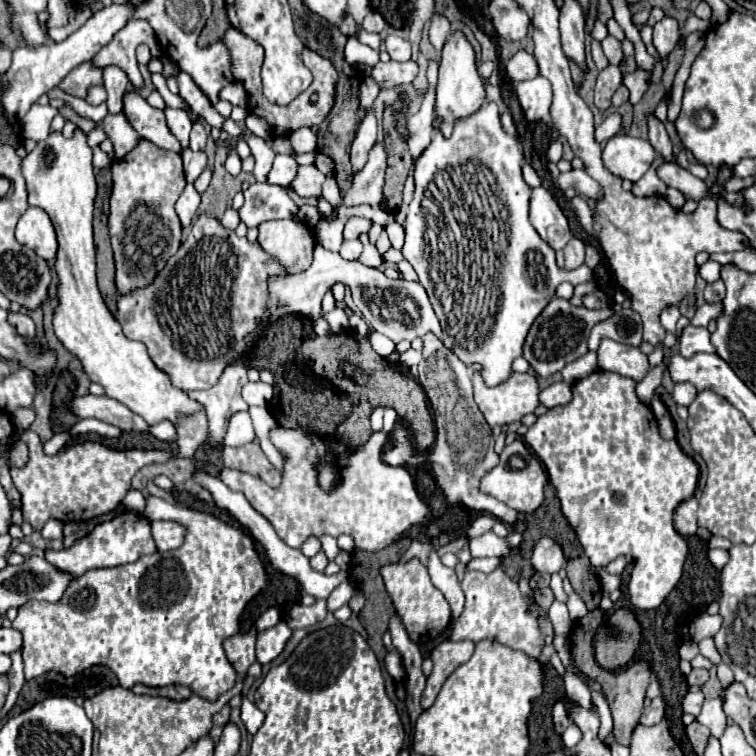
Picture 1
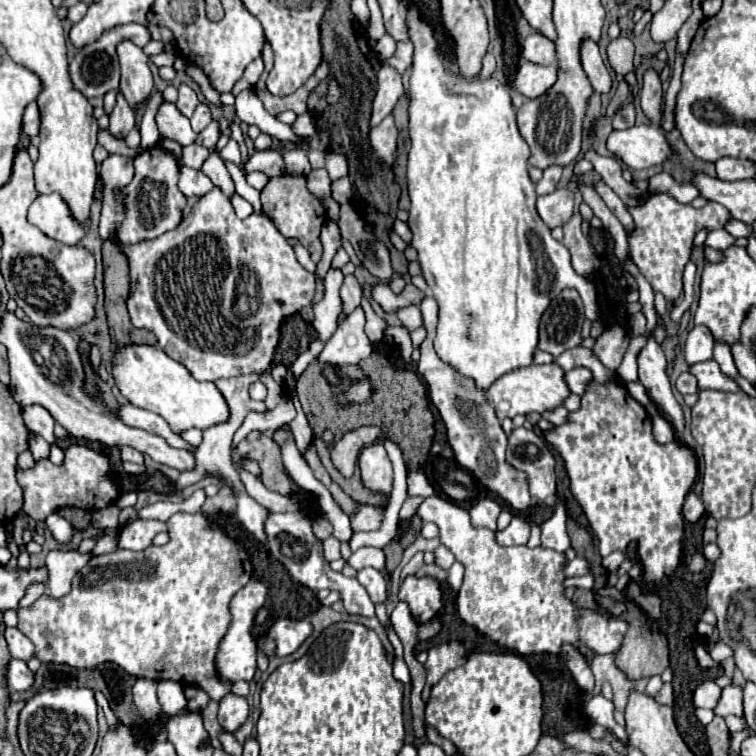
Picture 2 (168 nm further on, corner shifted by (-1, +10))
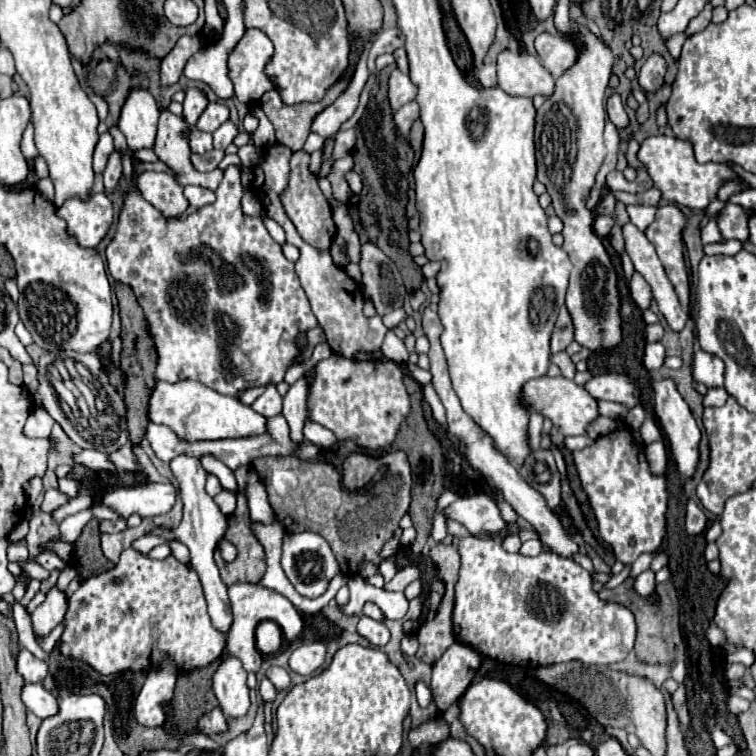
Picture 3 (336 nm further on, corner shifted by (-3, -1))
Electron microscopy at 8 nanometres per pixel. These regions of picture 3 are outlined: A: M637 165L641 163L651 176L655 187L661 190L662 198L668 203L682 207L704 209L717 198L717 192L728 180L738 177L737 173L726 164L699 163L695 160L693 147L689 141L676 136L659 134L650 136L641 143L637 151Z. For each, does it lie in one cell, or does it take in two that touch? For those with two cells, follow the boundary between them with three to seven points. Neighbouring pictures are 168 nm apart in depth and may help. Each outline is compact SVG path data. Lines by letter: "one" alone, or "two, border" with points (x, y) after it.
A: one

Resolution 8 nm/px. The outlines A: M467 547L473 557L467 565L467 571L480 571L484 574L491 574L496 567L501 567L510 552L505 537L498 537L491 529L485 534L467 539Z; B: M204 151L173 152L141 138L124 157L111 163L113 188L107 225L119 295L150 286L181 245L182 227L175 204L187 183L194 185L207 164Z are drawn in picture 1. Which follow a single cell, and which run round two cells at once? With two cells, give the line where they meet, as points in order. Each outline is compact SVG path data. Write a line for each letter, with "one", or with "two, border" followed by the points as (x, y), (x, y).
A: two, border (505, 555), (489, 556), (473, 558)
B: two, border (181, 153), (182, 170), (187, 182)

